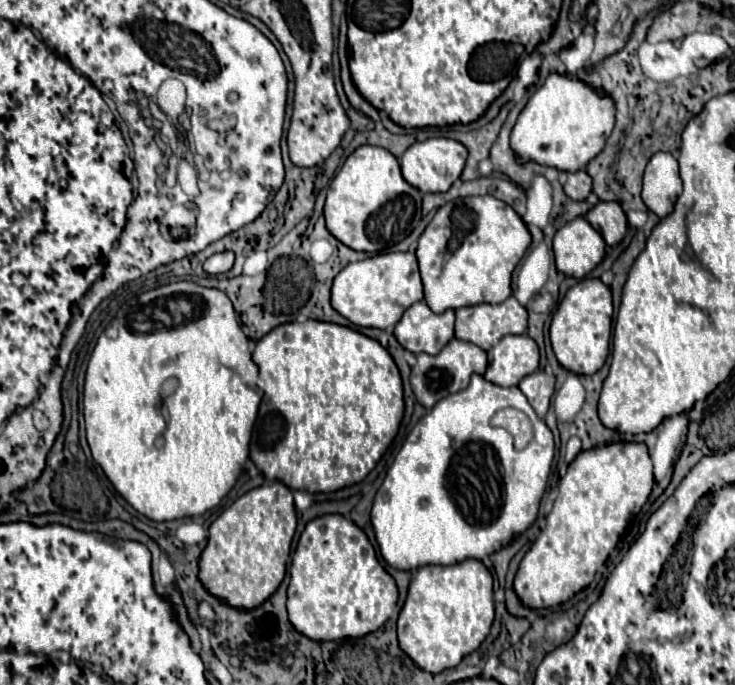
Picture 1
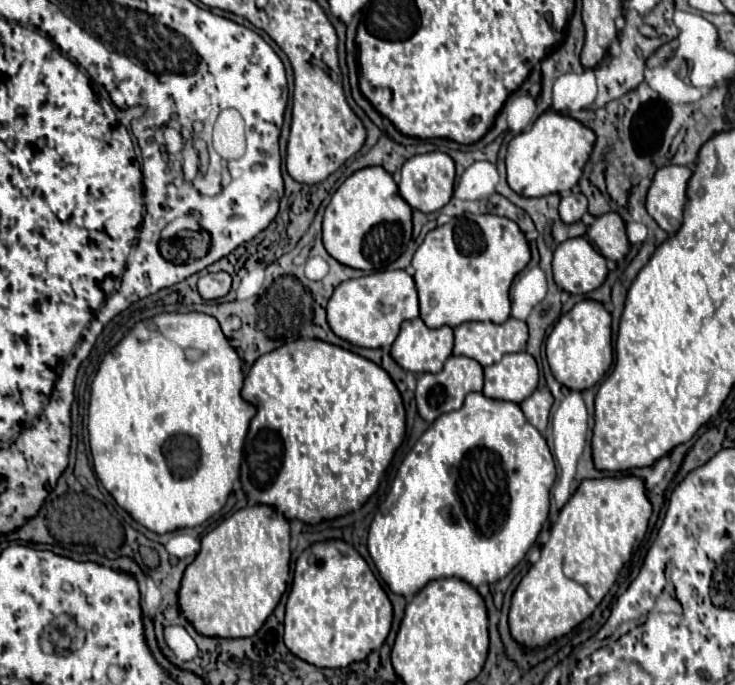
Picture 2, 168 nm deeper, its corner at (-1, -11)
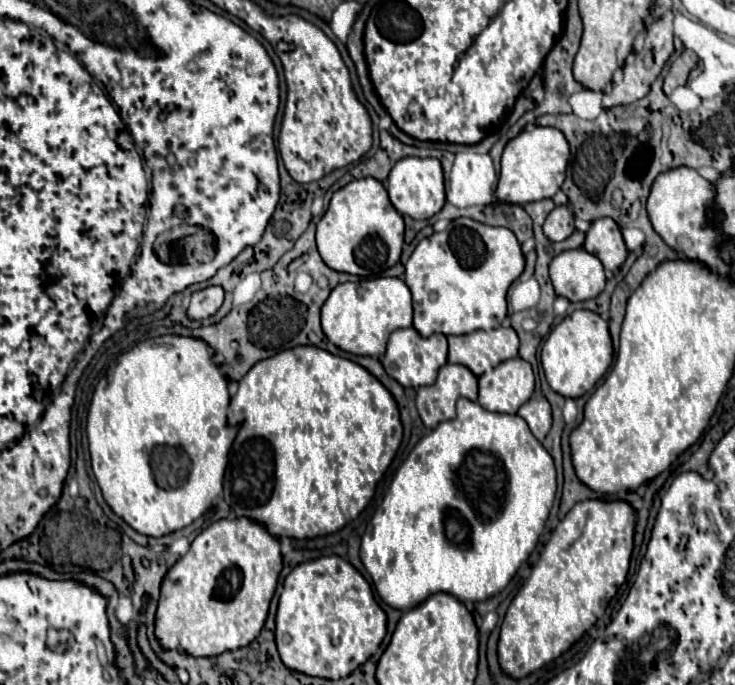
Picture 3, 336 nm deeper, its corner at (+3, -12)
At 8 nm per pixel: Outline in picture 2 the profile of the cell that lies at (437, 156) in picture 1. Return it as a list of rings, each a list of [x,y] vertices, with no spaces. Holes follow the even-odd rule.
[[[431,151],[425,155],[415,155],[403,165],[399,193],[413,209],[419,209],[423,213],[433,213],[449,203],[453,195],[453,185],[455,185],[455,161],[447,153]]]

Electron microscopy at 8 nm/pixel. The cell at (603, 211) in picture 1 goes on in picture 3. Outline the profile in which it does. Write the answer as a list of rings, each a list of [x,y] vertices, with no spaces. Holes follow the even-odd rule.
[[[599,218],[591,224],[591,230],[587,232],[583,248],[597,256],[605,270],[617,270],[625,258],[627,258],[627,248],[621,236],[621,230],[615,220],[611,218]]]

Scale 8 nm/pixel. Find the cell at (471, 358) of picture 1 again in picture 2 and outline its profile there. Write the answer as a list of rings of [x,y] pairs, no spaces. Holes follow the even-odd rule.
[[[451,355],[439,373],[423,373],[417,379],[417,389],[415,389],[417,411],[427,423],[433,423],[439,415],[459,409],[469,391],[481,391],[481,389],[483,389],[483,367],[471,357]]]

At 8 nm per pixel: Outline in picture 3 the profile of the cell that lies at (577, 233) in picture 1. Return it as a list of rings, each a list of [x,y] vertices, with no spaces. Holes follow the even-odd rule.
[[[583,248],[561,252],[549,264],[549,276],[557,296],[569,302],[597,298],[605,288],[605,272],[599,258]]]

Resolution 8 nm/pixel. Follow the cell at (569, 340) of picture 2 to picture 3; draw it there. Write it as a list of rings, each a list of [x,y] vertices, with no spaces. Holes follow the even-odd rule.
[[[575,310],[563,318],[547,336],[541,348],[541,366],[549,386],[567,398],[579,398],[589,392],[613,362],[613,344],[607,322],[591,310]]]

